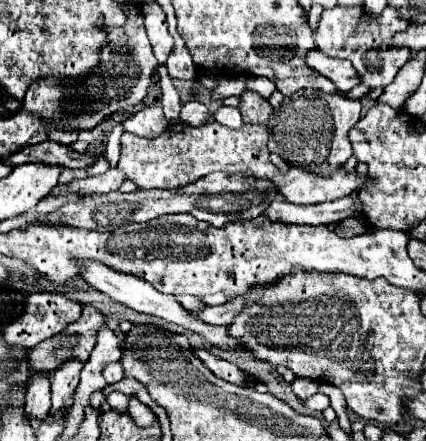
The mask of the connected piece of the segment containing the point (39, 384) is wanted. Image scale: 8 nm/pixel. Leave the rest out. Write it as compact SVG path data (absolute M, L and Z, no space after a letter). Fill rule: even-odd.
M34 374L26 390L26 414L28 418L44 418L50 410L50 376Z

